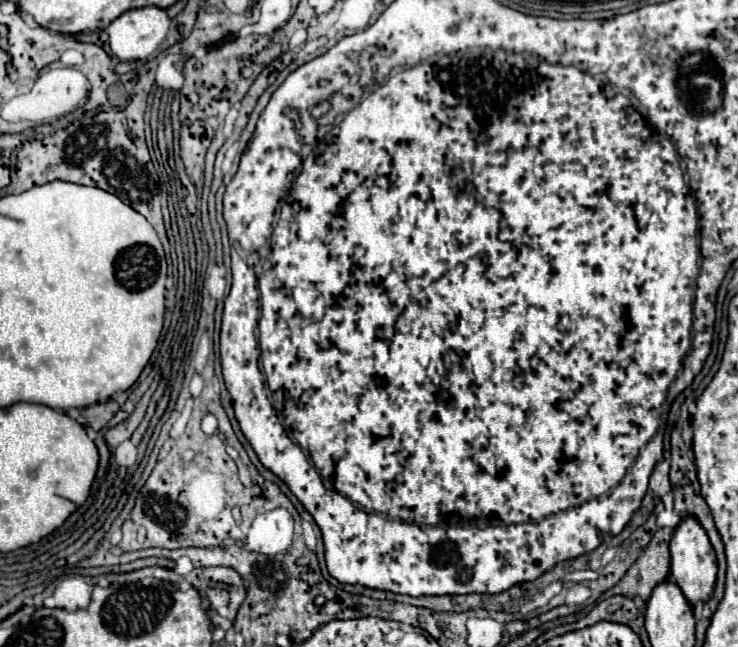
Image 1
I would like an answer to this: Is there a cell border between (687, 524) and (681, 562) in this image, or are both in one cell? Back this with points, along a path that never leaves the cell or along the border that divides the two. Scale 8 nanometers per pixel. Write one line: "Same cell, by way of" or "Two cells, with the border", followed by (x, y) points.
Same cell, by way of (684, 544), (686, 562)

